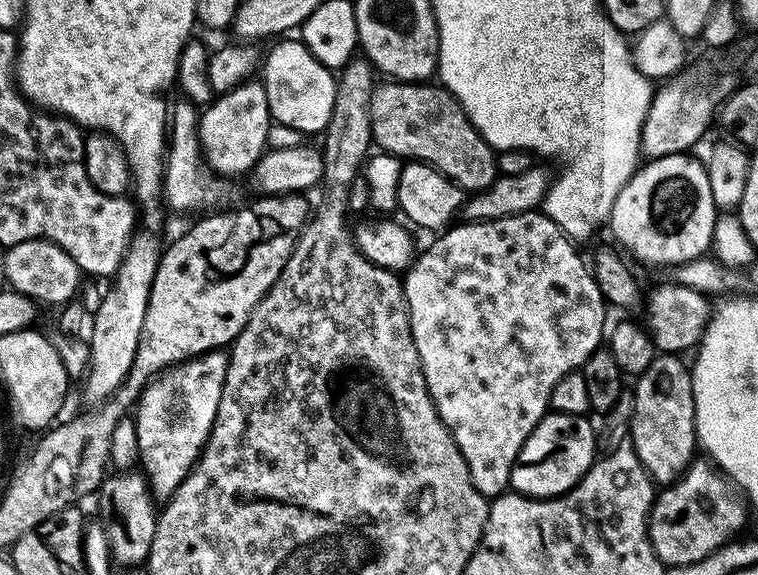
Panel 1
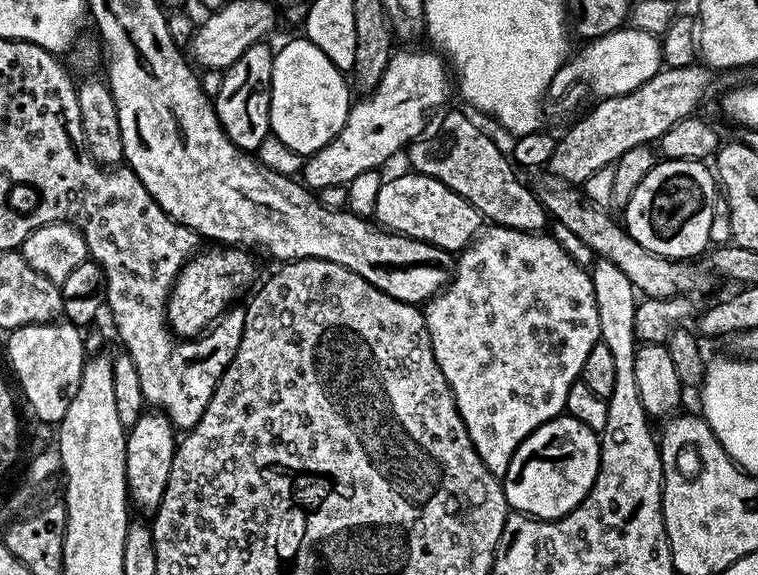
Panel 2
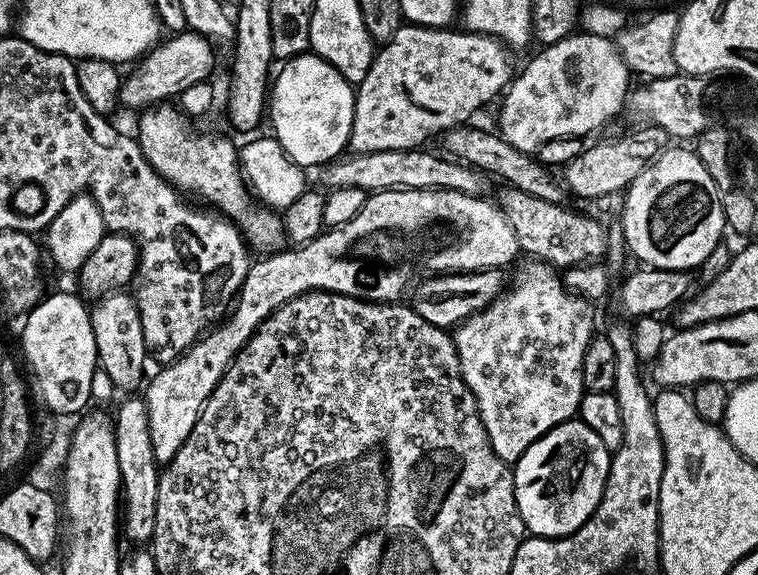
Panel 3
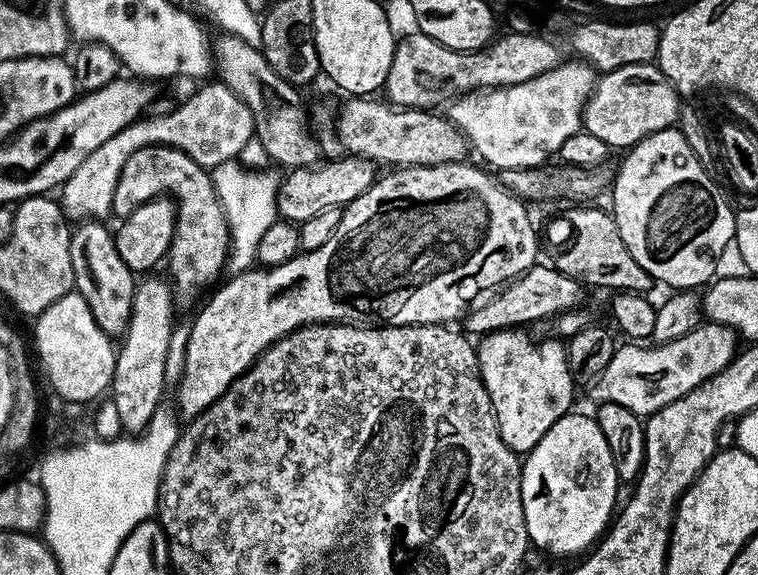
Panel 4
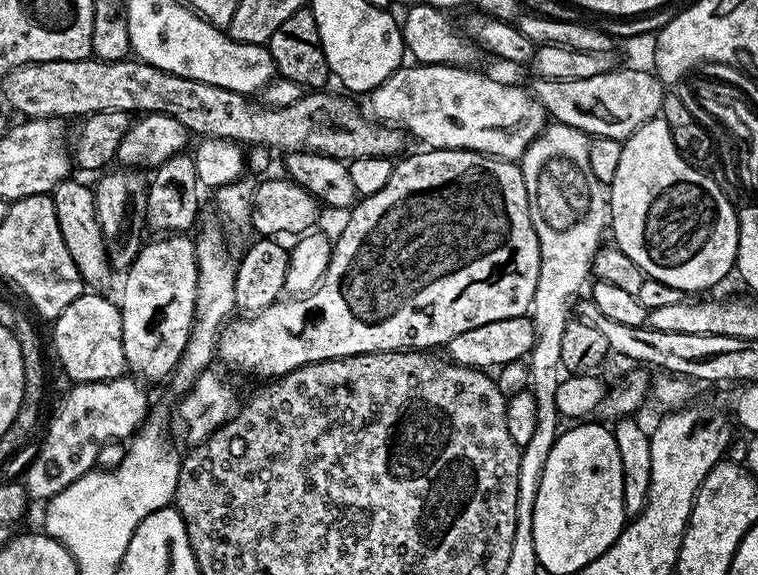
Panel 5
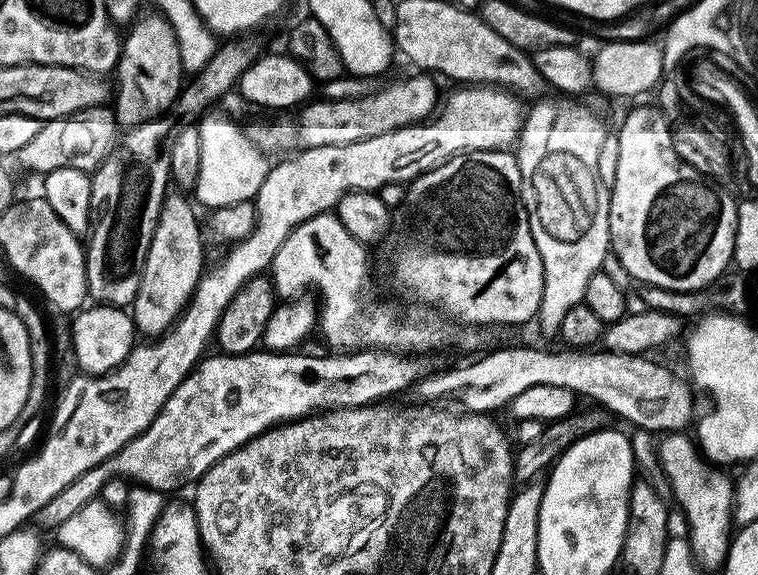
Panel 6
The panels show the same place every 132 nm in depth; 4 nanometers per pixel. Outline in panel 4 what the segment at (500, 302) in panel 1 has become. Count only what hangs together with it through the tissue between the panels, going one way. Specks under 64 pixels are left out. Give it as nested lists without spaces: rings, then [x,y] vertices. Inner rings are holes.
[[[504,328],[479,337],[476,344],[480,377],[490,394],[502,442],[517,454],[531,452],[542,434],[573,407],[574,385],[565,341],[560,338],[531,340],[526,333],[519,328]]]

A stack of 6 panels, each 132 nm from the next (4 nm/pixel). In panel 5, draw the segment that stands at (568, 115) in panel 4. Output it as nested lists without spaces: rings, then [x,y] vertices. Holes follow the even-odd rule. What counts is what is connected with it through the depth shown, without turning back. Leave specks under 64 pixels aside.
[[[413,63],[412,68],[401,66],[390,74],[390,78],[386,78],[386,82],[382,82],[374,91],[367,93],[368,100],[367,111],[370,113],[371,119],[389,126],[399,126],[409,137],[417,136],[421,140],[421,145],[428,148],[465,148],[467,152],[480,152],[483,156],[497,156],[499,160],[519,161],[520,157],[530,146],[530,142],[534,142],[534,138],[538,138],[538,134],[543,132],[546,127],[546,113],[536,97],[532,95],[527,87],[519,88],[516,84],[503,84],[500,80],[491,80],[488,76],[483,76],[480,72],[472,72],[471,67],[454,68],[450,64],[417,64]]]

